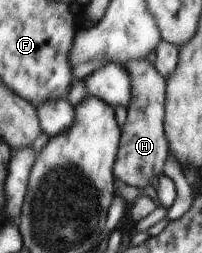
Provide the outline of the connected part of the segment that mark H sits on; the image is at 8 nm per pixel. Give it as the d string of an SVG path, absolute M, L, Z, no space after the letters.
M146 58L128 60L120 64L130 76L130 102L120 135L119 154L116 156L115 175L118 182L134 188L152 186L152 179L160 178L162 166L168 154L168 142L164 136L165 79L156 72Z

